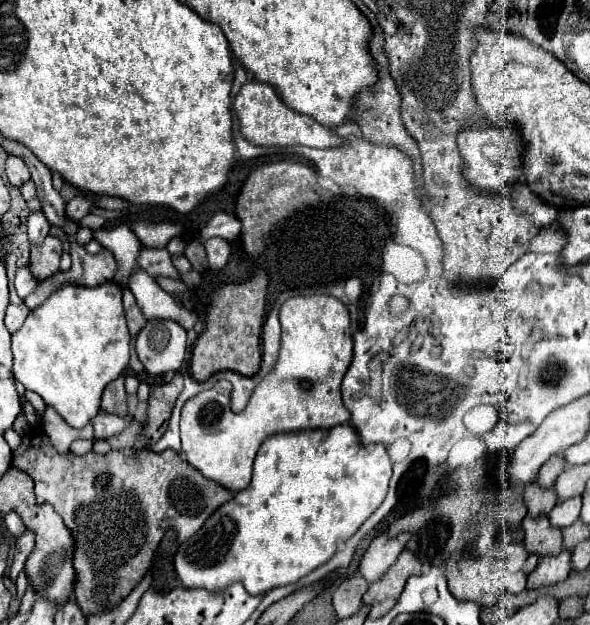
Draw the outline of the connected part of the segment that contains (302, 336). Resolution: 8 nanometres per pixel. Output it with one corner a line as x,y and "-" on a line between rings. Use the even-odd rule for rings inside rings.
325,294
295,296
295,298
289,298
289,300
281,306
281,310
279,310
279,322
281,322
281,350
279,350
279,360
277,360
275,368
257,384
257,388
255,388
255,392
253,392
253,396
251,396
251,400
249,400
249,404
247,404
247,408
245,408
243,412
235,414
235,412
231,410
231,406
229,406
229,402
231,402
231,382
227,382
227,380
219,380
213,388
199,392
199,394
193,396
191,400
187,400
185,406
183,406
183,410
181,410
181,442
183,442
185,460
187,460
193,468
197,468
203,476
207,476
209,480
215,480
217,484
221,484
223,488
227,488
227,490
231,490
231,492
241,492
241,490
245,490
245,488
249,486
255,454
257,454
259,446
261,446
269,436
273,436
273,434
283,434
283,432
319,430
319,428
321,428
321,430
329,430
329,428
333,428
333,426
339,426
339,424
347,424
347,422
349,422
349,412
345,410
345,406
343,406
343,402
341,402
341,390
339,390
341,380
343,380
343,376
345,376
345,372
347,372
347,368
349,368
349,364
351,364
351,358
353,358
353,332
351,332
349,312
347,312
345,304
339,302
337,298
325,296
-
301,380
309,380
309,382
311,382
311,388
309,388
309,390
303,390
303,388
299,386

